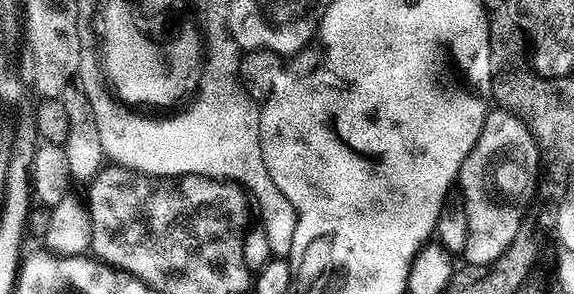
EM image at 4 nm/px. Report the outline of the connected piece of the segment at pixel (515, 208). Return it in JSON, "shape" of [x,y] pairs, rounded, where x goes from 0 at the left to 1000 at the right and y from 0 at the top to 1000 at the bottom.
{"shape":[[[861,364],[847,388],[847,415],[836,446],[836,473],[815,514],[808,554],[798,585],[796,639],[805,639],[803,707],[812,714],[815,745],[815,827],[808,864],[812,901],[855,901],[911,789],[909,748],[916,738],[916,707],[934,684],[934,646],[941,612],[941,524],[937,490],[920,446],[915,418],[897,384],[883,371]]]}

